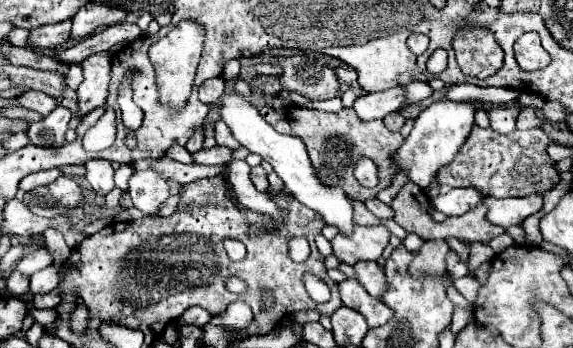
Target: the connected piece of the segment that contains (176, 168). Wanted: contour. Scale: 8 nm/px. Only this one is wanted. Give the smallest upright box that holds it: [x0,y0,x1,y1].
[169,159,229,185]

